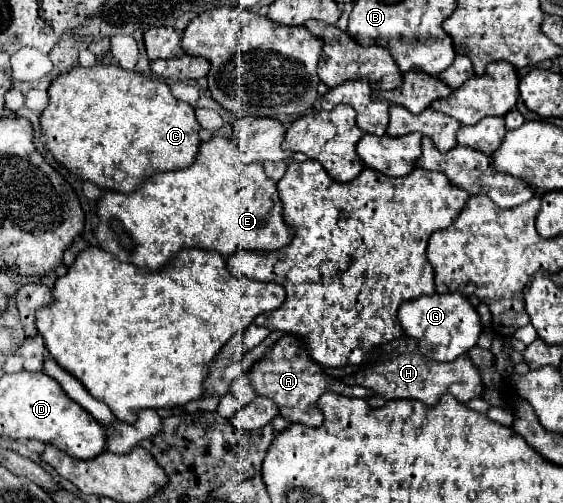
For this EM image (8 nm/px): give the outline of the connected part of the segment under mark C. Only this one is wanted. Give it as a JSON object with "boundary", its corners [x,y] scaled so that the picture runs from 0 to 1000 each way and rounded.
{"boundary":[[[172,127],[165,135],[133,131],[112,151],[101,151],[87,171],[87,207],[73,227],[73,250],[83,266],[83,294],[123,342],[165,362],[183,378],[201,382],[236,382],[254,366],[258,354],[297,342],[321,338],[346,322],[353,302],[353,243],[346,235],[346,215],[307,195],[300,171],[286,159],[268,159],[236,139],[218,139],[215,131]]]}

